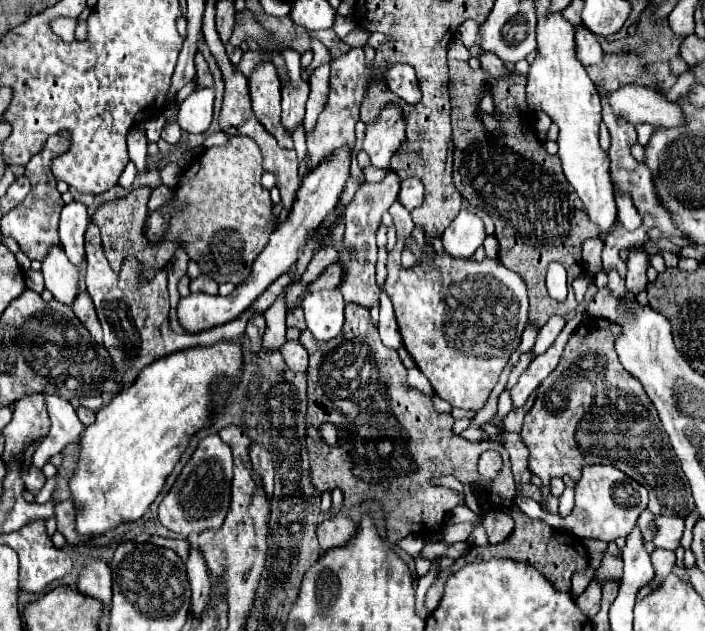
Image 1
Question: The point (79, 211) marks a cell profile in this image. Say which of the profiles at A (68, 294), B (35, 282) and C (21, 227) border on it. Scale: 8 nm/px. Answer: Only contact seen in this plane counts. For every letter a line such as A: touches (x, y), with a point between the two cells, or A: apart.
A: touches (67, 257)
B: apart
C: touches (58, 224)

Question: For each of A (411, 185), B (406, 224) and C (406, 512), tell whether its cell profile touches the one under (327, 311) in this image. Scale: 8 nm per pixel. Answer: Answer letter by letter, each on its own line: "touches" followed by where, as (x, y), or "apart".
A: apart
B: apart
C: touches (334, 336)

